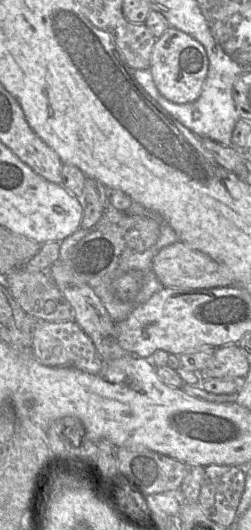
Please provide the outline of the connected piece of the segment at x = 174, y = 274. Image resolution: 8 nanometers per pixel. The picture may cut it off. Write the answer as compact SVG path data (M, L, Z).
M181 241L163 247L154 256L152 271L164 288L211 289L235 285L234 275L227 266Z

